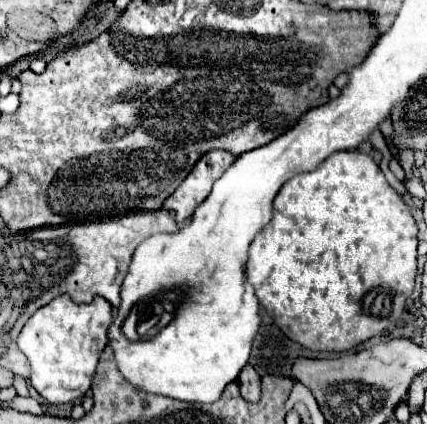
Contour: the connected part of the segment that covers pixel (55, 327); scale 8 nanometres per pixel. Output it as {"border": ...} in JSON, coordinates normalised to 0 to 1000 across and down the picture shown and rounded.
{"border":[[[159,696],[131,700],[66,752],[37,809],[70,851],[66,899],[112,950],[164,950],[201,932],[234,833],[253,809],[253,771],[262,757],[262,719],[248,705],[225,700],[215,715],[178,719]]]}

